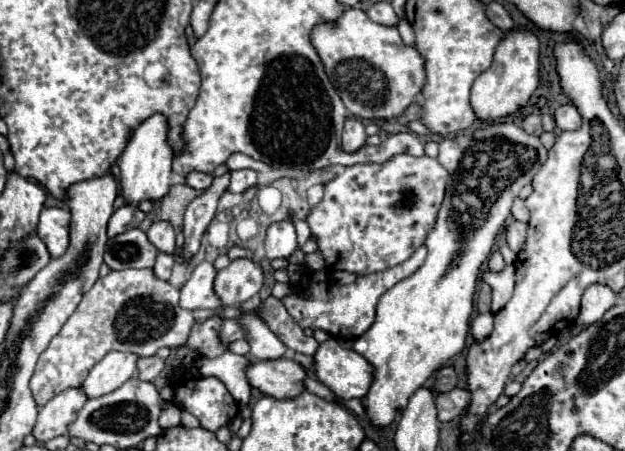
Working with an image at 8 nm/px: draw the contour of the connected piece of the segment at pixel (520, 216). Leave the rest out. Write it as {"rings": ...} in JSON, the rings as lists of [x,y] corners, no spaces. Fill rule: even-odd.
{"rings":[[[515,199],[515,201],[513,201],[511,213],[513,213],[513,217],[515,217],[517,221],[523,221],[523,223],[529,221],[529,211],[527,211],[527,207],[525,207],[525,203],[523,203],[521,199]]]}

